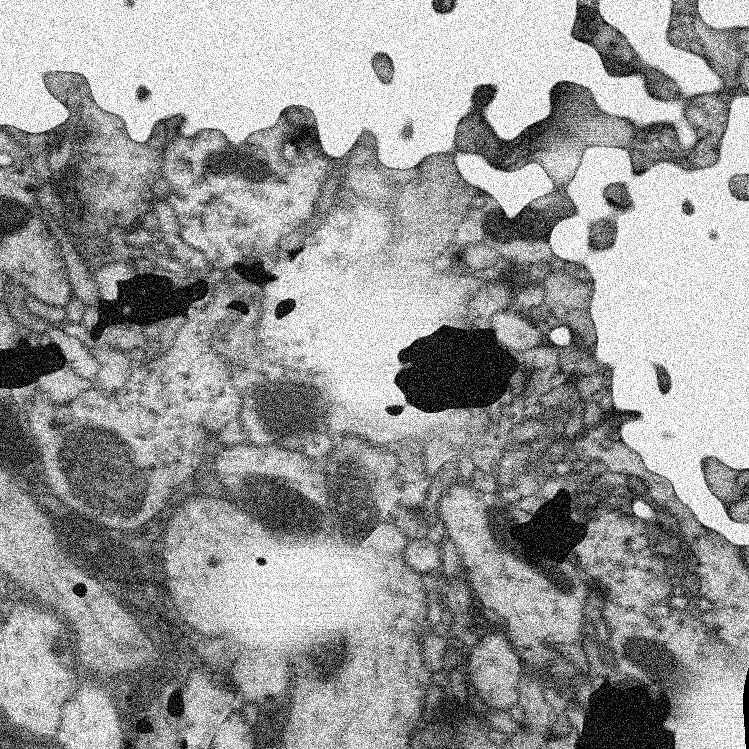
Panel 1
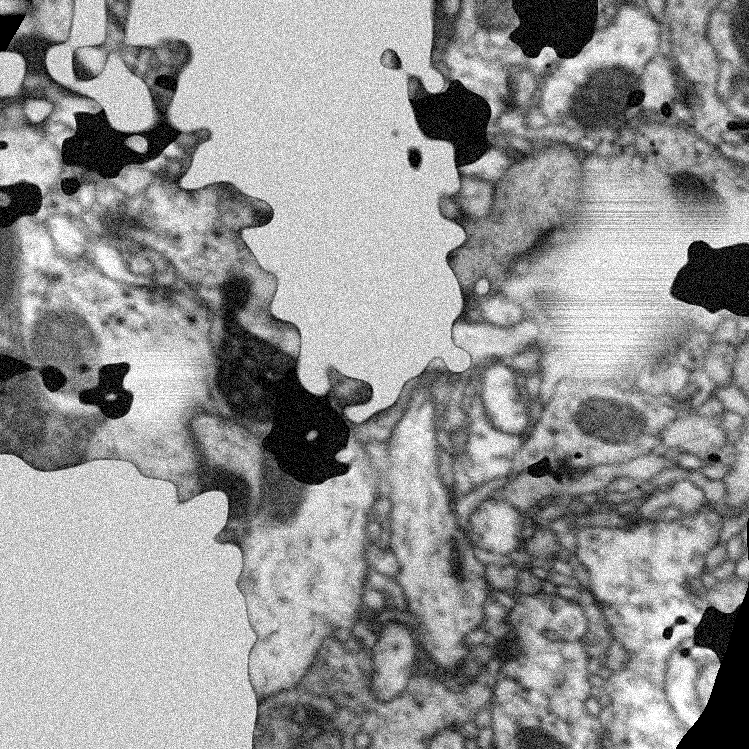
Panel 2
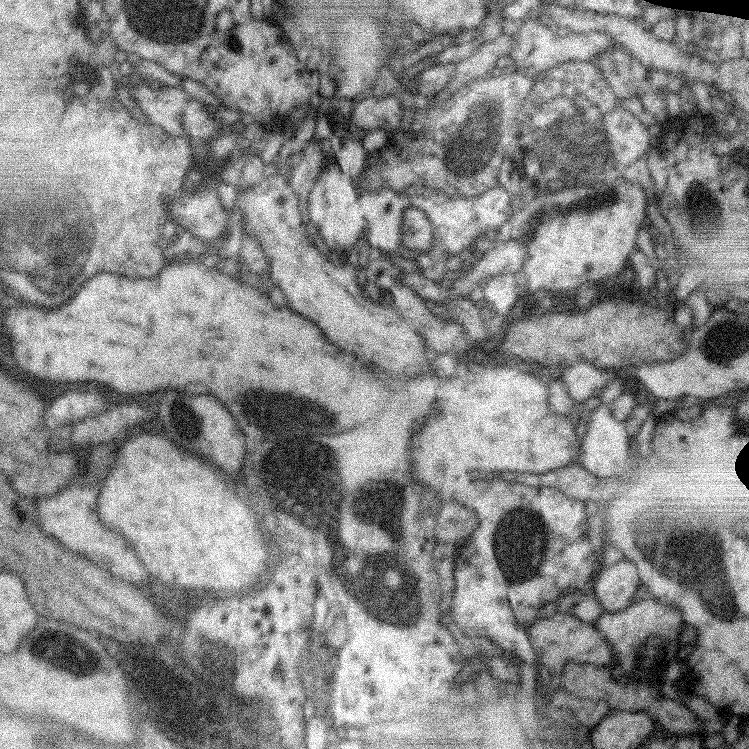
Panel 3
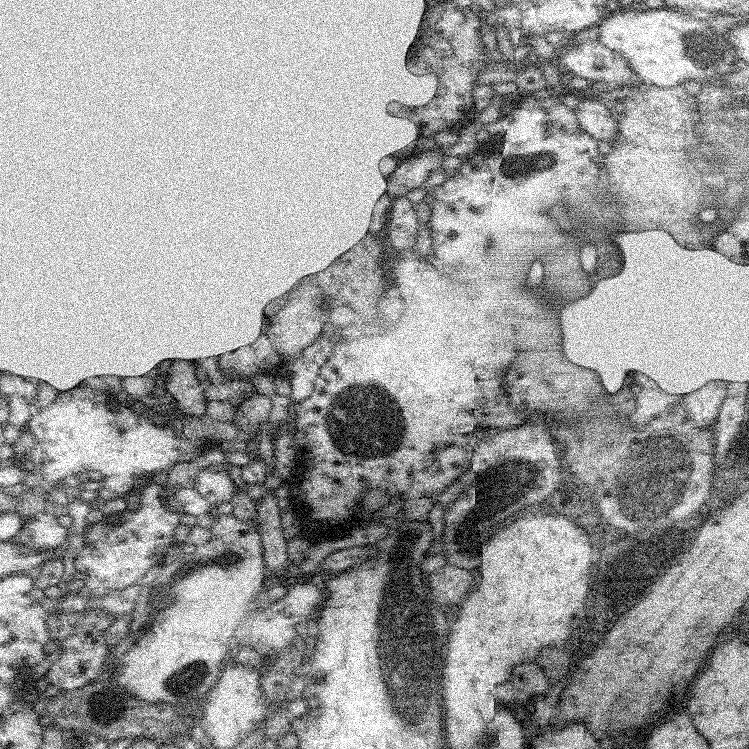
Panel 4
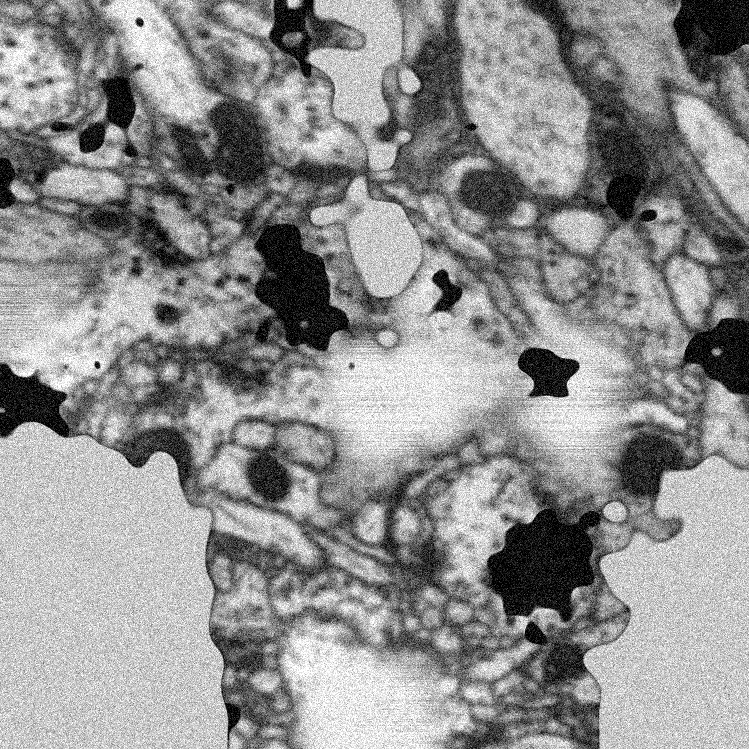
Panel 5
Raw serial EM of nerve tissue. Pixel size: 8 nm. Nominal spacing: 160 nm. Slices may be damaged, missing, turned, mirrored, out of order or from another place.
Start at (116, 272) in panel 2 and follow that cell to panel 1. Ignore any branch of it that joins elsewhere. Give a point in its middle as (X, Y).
(85, 365)

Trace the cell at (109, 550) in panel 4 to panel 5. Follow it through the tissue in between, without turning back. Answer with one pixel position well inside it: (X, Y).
(187, 234)

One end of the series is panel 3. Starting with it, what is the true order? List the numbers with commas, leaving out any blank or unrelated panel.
3, 2, 1, 4, 5

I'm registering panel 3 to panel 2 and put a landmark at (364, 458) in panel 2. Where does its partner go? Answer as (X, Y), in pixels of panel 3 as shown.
(311, 351)

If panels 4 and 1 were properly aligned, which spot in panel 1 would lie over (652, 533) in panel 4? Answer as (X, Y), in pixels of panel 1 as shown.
(111, 535)

